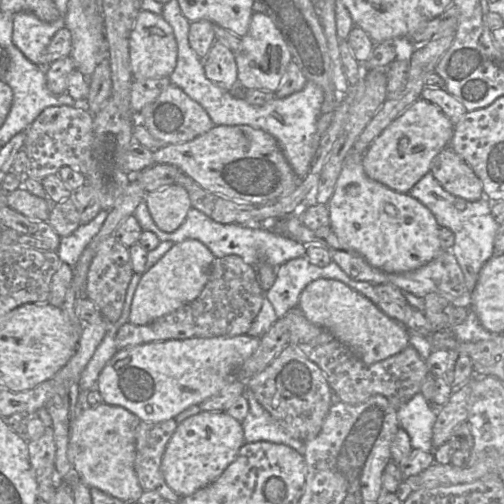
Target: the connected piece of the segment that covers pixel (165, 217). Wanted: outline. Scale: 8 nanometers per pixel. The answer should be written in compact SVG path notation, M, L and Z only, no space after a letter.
M179 184L147 193L145 201L153 221L164 232L175 231L192 207L188 192Z

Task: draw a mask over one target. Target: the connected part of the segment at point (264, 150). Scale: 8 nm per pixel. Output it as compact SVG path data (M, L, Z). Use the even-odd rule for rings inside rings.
M214 125L191 141L152 151L155 164L174 165L203 189L237 202L266 202L287 195L299 179L277 140L250 125Z

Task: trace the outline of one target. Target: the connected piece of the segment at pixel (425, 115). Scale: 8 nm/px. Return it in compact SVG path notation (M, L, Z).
M421 97L394 119L370 144L362 158L364 171L370 179L396 192L409 193L430 171L433 159L449 146L453 130L454 125L443 111Z

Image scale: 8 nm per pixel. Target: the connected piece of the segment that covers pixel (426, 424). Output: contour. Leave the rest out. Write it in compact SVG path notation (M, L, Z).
M419 392L397 410L400 428L409 435L413 449L434 451L432 433L437 409Z

